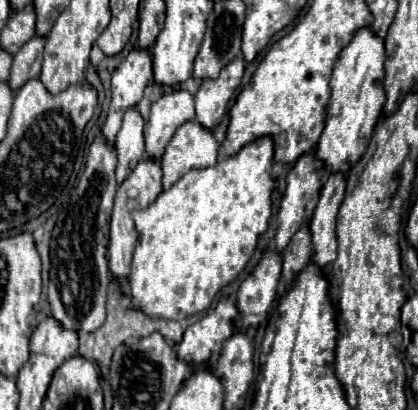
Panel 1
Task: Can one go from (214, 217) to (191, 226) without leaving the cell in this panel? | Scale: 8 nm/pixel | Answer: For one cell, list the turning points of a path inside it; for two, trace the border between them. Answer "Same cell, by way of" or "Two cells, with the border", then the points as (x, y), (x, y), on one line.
Same cell, by way of (202, 216)

